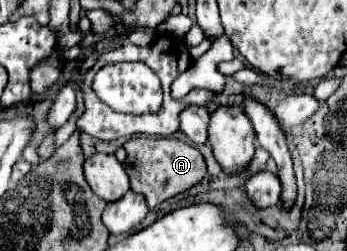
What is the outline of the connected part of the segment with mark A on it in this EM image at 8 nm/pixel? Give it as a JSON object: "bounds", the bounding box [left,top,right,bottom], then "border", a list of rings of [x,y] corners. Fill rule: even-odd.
{"bounds":[123,137,207,209],"border":[[[133,137],[123,147],[127,151],[125,169],[131,179],[131,191],[141,193],[147,199],[149,209],[155,209],[163,201],[195,187],[207,173],[203,155],[193,145],[187,145],[175,137]]]}

